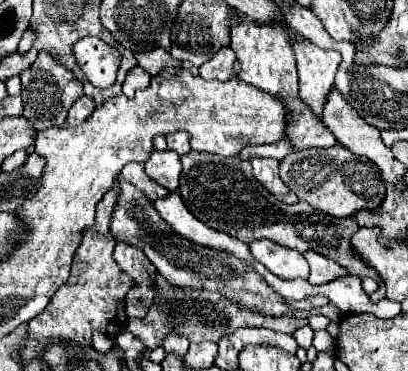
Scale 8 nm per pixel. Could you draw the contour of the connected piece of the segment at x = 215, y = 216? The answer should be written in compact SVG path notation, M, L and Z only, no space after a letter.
M190 151L182 157L182 175L178 193L190 213L202 221L204 225L224 231L242 243L252 243L256 239L270 239L282 247L296 249L296 251L316 251L350 271L360 279L372 277L382 287L384 281L376 271L368 267L354 251L352 251L352 235L360 229L358 223L350 219L334 219L308 203L286 205L276 199L270 191L266 191L252 175L252 167L248 161L240 157L220 157L212 153L198 153Z

